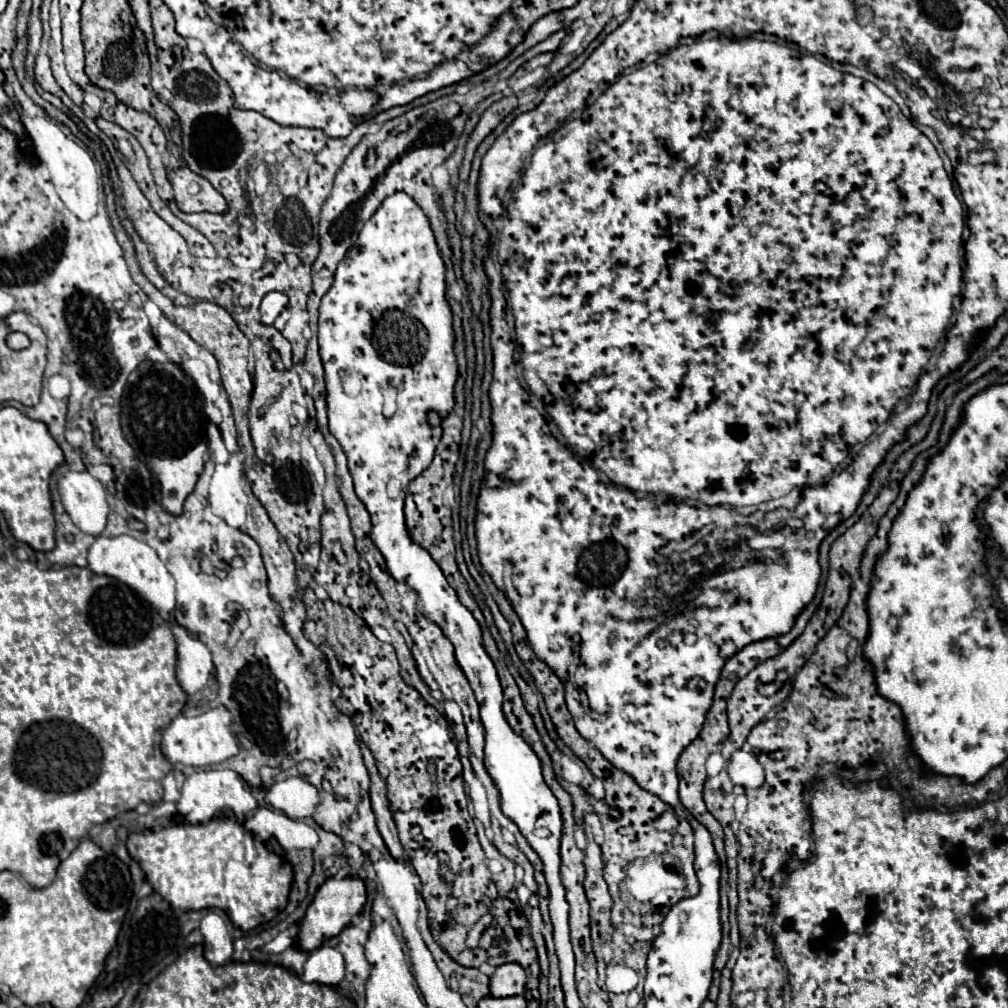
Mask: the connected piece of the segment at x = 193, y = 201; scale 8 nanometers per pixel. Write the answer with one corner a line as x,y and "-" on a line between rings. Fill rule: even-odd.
194,174
194,178
168,178
174,188
176,204
182,212
216,212
228,210
224,196
212,188
212,184

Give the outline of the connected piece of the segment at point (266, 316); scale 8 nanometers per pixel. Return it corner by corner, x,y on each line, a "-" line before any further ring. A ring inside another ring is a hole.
270,292
264,296
262,304
260,304
260,322
262,324
272,324
276,320
276,316
286,308
288,304
288,296
282,292

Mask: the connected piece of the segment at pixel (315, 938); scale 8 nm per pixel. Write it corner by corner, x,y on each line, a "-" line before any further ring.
346,876
346,878
328,878
320,888
318,894
314,896
312,904
306,910
306,916
300,922
300,932
298,932
298,946
306,952
322,946
330,938
338,936
350,920
362,910
366,904
366,884
358,876

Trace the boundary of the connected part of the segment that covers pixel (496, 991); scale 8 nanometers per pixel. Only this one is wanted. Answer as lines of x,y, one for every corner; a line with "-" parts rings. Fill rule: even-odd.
502,964
496,968
494,976
490,978
490,994
494,998
508,998
524,994
526,990
526,972
518,964

